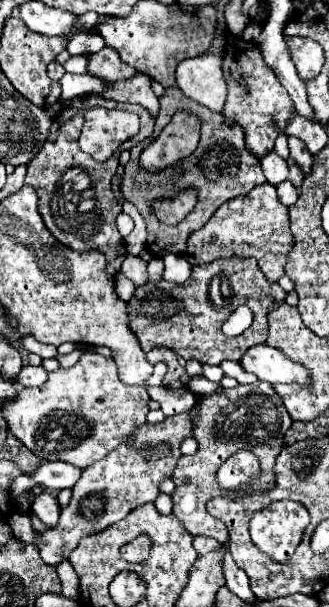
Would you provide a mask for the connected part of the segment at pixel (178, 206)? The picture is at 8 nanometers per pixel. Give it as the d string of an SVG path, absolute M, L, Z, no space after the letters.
M181 192L179 198L175 200L161 200L161 202L155 202L155 210L157 210L157 216L161 222L165 224L177 224L189 210L193 210L195 206L195 198L197 198L197 192Z

